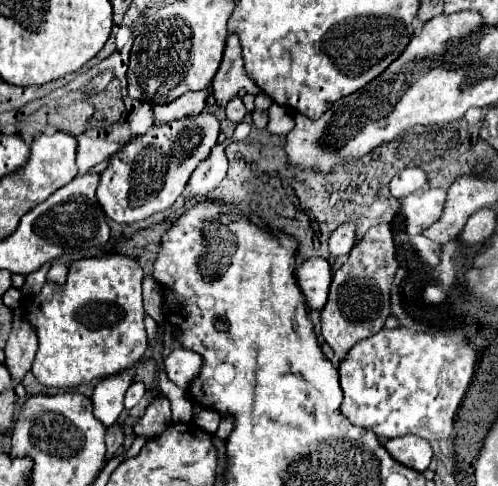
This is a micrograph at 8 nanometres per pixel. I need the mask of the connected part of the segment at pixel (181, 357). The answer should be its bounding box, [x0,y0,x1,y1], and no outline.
[165,346,203,390]

